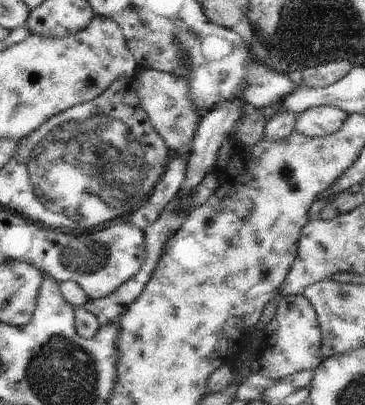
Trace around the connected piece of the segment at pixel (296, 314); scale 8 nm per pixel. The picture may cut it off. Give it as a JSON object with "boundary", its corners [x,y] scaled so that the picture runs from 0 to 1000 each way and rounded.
{"boundary":[[[827,728],[764,736],[751,785],[721,810],[721,825],[682,914],[737,936],[778,933],[825,914],[860,914],[888,886],[879,867],[879,815],[860,758]]]}

